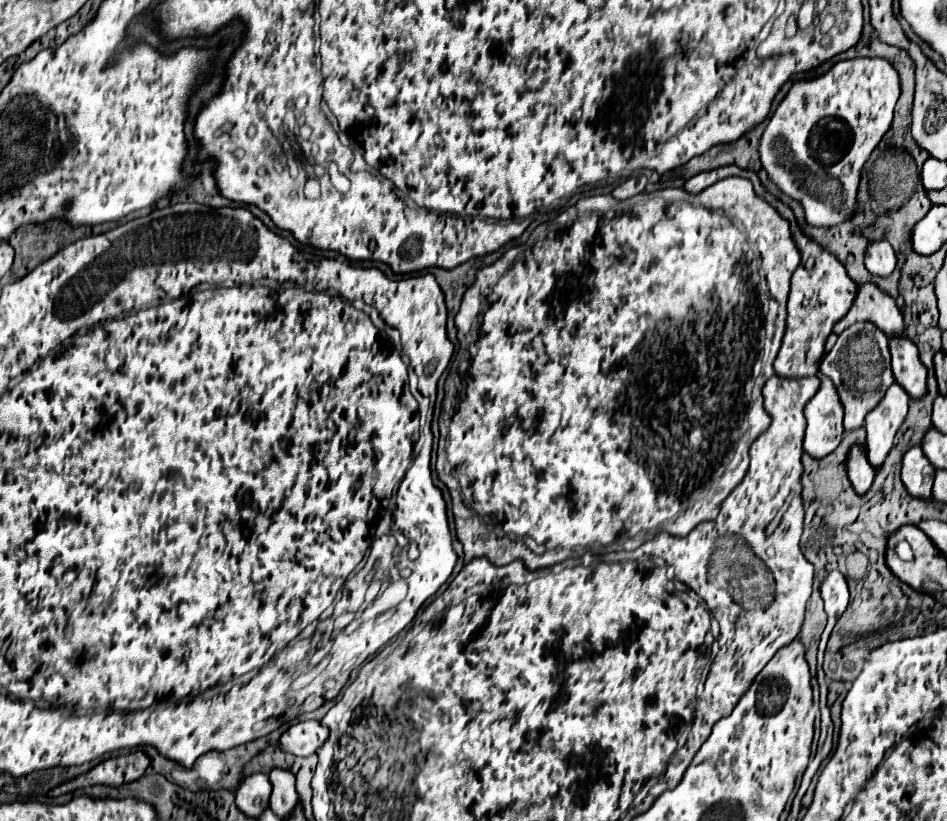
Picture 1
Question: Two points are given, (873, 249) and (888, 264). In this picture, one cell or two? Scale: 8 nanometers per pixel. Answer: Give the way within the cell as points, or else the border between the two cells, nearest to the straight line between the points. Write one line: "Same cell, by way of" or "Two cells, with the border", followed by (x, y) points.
Same cell, by way of (885, 254)

